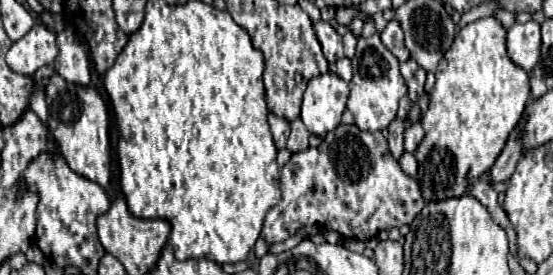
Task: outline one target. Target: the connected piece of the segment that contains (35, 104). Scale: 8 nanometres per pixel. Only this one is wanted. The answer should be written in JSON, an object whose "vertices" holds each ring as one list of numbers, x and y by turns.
{"vertices":[[39,89,33,91,31,101,29,101,29,107,39,115,39,119,41,119,43,123,47,123,47,103,45,103,45,97,41,95]]}

